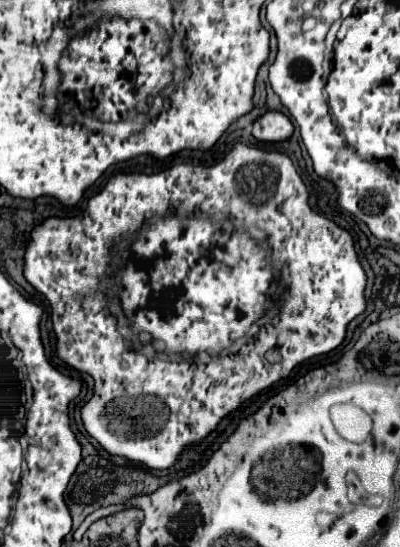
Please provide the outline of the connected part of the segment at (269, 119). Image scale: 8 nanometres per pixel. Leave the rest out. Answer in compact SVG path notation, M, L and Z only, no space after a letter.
M270 110L254 120L252 136L260 142L280 142L292 134L292 122L278 110Z

